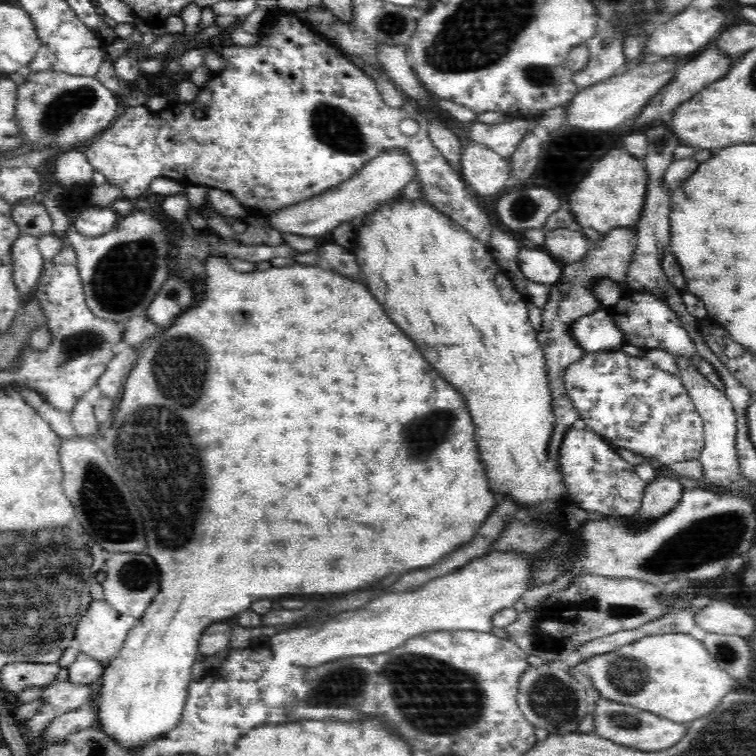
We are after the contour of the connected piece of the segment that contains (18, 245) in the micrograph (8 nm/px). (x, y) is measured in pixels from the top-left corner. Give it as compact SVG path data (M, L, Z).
M21 234L11 247L13 281L21 293L36 286L44 270L44 258L37 246L38 237Z

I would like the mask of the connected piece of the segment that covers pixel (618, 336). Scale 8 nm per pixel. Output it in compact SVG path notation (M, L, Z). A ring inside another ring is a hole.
M604 308L581 316L570 329L578 346L586 352L617 350L624 343L622 331Z

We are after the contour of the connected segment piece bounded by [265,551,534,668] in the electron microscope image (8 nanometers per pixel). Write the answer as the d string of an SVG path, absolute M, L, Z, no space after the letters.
M490 551L489 554L472 559L470 562L466 563L460 568L456 568L454 571L450 571L445 575L440 575L439 577L430 579L430 582L423 584L420 587L420 590L415 588L414 590L408 590L406 592L382 592L379 594L374 594L374 596L372 596L372 600L370 600L368 604L363 605L356 610L338 613L327 621L322 621L321 623L309 627L297 626L294 629L276 633L268 638L268 640L270 640L270 644L267 643L265 646L270 646L270 648L272 648L272 652L274 652L274 656L276 656L276 658L288 660L292 666L306 666L306 668L316 668L318 664L328 664L328 662L336 660L336 658L346 658L346 656L372 656L376 654L382 654L383 652L390 652L390 650L394 650L394 648L398 648L398 646L404 644L408 639L422 635L425 632L478 631L491 633L493 626L492 618L494 614L504 608L513 607L514 604L516 604L520 598L522 598L522 594L524 594L524 592L530 588L530 583L528 582L530 582L530 572L532 572L532 569L530 569L532 568L532 560L534 560L532 555L502 554L502 551Z

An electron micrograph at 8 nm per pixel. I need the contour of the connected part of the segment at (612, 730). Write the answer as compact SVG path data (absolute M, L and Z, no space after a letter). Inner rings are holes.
M604 697L599 698L593 706L594 725L596 725L596 734L601 738L616 742L616 744L624 744L624 746L632 746L644 752L652 752L652 750L664 750L670 748L672 744L676 744L684 734L686 734L686 726L684 724L676 724L670 722L666 718L654 716L652 712L642 711L641 708L624 706Z

